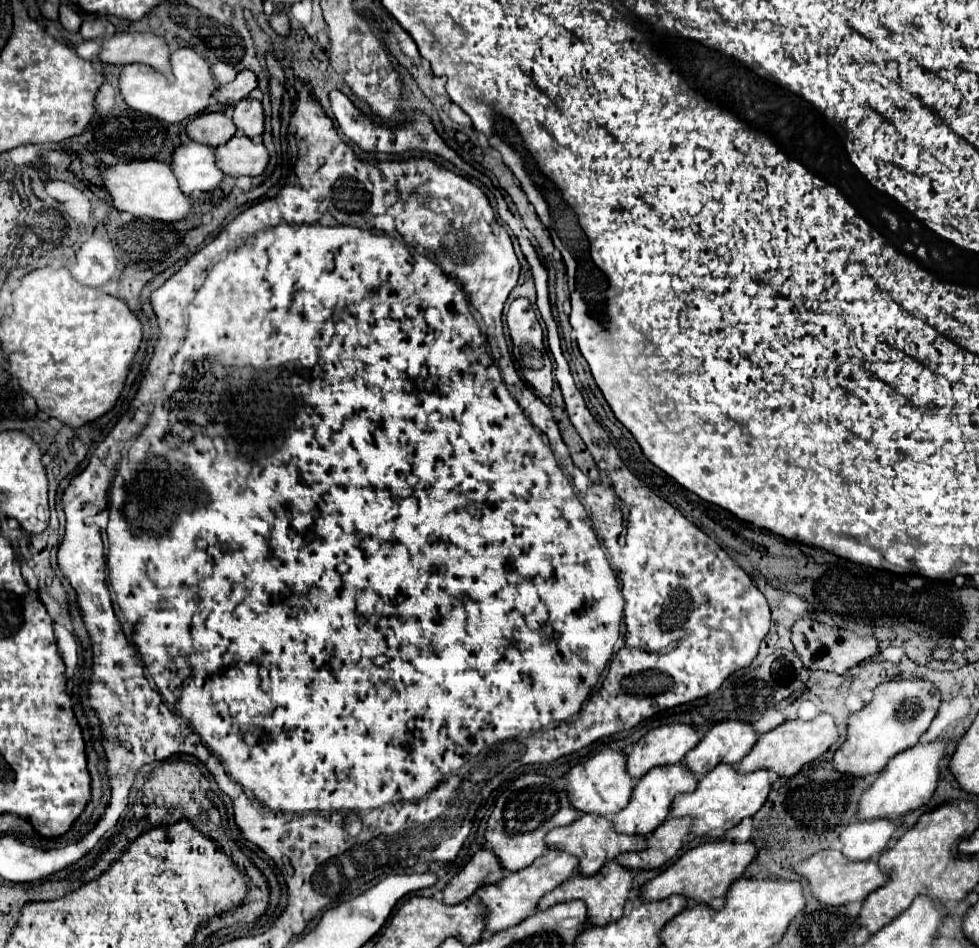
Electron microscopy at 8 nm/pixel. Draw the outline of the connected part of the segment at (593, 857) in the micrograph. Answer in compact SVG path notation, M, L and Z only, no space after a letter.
M581 815L577 821L573 821L567 827L557 827L553 829L547 837L547 847L549 849L561 849L567 851L575 857L579 857L579 873L581 875L593 875L597 871L601 871L601 867L607 861L613 861L617 855L625 853L625 851L645 851L647 849L647 837L643 835L625 835L625 833L617 833L615 825L601 815Z

